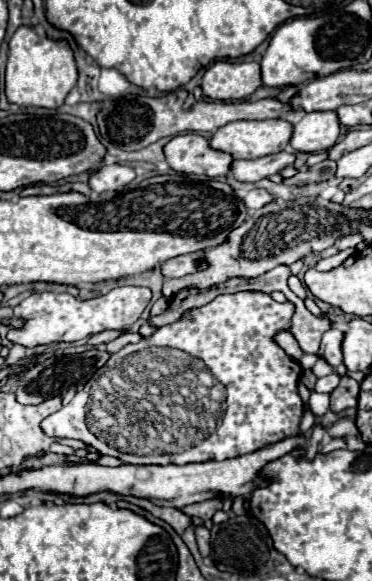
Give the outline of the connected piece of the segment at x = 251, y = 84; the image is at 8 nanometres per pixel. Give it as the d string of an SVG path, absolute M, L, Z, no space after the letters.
M213 62L203 76L203 94L211 100L235 102L251 96L261 86L261 66L257 62Z

